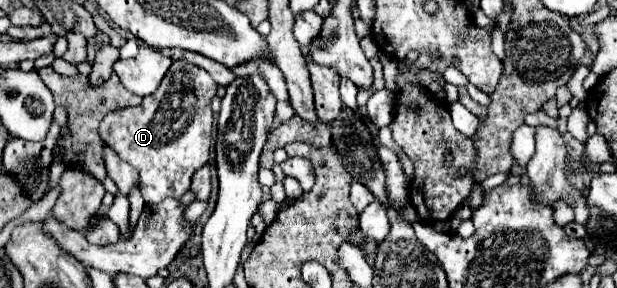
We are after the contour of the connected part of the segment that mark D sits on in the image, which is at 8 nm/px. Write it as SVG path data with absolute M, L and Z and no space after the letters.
M174 61L156 93L144 97L138 107L116 109L102 119L102 141L138 171L138 189L148 205L160 203L166 197L180 199L188 191L192 175L208 161L210 103L216 91L218 83L204 69L188 61Z

